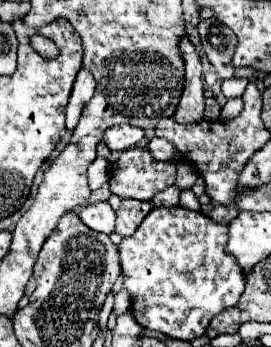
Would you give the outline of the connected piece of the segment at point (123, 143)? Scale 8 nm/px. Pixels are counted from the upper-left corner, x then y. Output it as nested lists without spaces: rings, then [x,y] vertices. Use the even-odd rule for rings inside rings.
[[[115,125],[111,127],[107,133],[105,133],[105,145],[111,149],[111,151],[125,151],[125,149],[131,149],[135,147],[137,143],[141,143],[141,139],[145,137],[143,129],[141,127],[135,127],[135,125]]]

